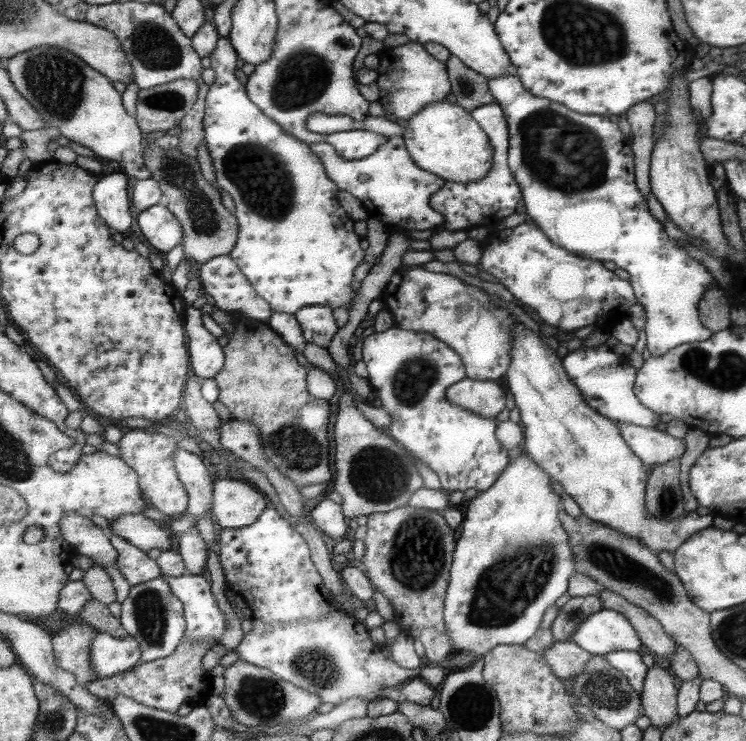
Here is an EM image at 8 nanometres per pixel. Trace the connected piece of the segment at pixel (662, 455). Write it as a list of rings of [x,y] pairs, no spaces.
[[[615,422],[615,426],[621,430],[625,444],[637,454],[637,458],[641,458],[643,466],[659,466],[673,458],[681,458],[681,454],[685,452],[681,440],[671,438],[655,428],[645,428],[629,422]]]

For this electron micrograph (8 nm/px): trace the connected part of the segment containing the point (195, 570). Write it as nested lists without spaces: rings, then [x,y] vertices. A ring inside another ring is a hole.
[[[191,528],[189,532],[181,534],[177,540],[177,546],[179,546],[179,554],[187,564],[189,576],[201,576],[207,572],[207,560],[211,552],[207,550],[207,544],[201,538],[197,528]]]

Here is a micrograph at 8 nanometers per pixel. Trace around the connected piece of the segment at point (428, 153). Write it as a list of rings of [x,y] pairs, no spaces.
[[[447,100],[427,104],[405,120],[403,128],[405,148],[409,148],[409,156],[421,170],[453,184],[473,184],[473,180],[483,180],[487,176],[495,150],[471,112],[459,104],[449,104]]]

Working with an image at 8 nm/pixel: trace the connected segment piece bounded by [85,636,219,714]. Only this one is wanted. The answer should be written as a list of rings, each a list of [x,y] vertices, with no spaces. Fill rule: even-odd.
[[[185,636],[173,656],[145,662],[131,674],[127,672],[127,674],[119,674],[113,678],[105,678],[105,680],[95,680],[95,682],[87,684],[85,688],[89,692],[93,692],[99,700],[113,702],[119,694],[125,694],[125,696],[141,702],[143,706],[149,706],[155,710],[165,710],[171,714],[177,714],[183,704],[189,704],[191,708],[201,708],[209,700],[209,696],[213,696],[213,678],[211,678],[211,674],[207,674],[203,670],[203,658],[217,644],[219,642],[215,638],[213,640],[211,638],[209,640],[191,640]]]

